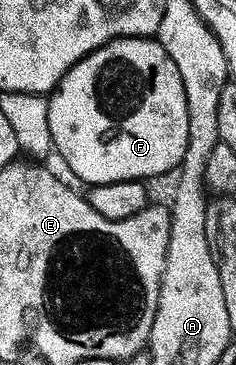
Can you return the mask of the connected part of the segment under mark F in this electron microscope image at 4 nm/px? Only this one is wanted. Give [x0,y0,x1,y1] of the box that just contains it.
[47,37,190,186]

